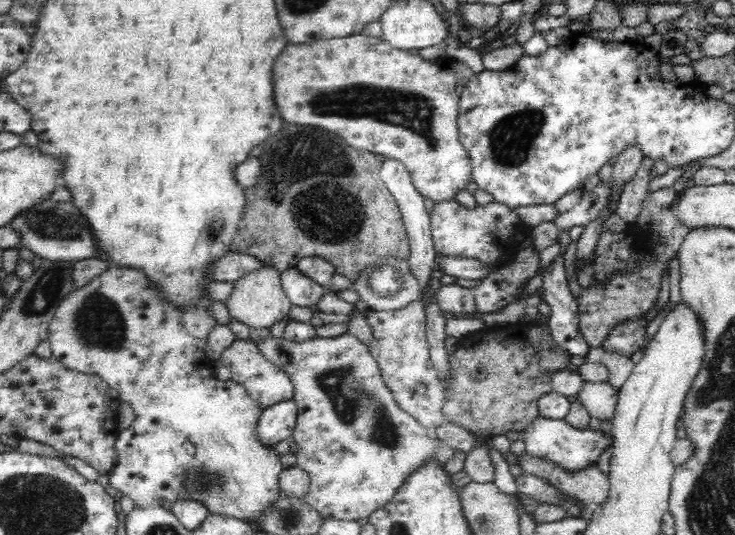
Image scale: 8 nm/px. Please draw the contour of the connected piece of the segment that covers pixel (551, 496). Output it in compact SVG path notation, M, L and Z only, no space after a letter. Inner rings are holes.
M523 474L515 477L518 485L518 492L528 495L528 498L536 499L540 503L554 503L562 508L567 514L567 518L580 516L578 514L578 505L576 501L578 497L568 496L560 488L554 487L550 481L546 481L543 477Z

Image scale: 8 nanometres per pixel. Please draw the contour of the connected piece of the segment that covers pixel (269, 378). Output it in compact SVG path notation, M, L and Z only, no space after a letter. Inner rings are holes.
M237 339L234 344L224 349L220 359L224 365L228 366L231 372L231 380L244 386L249 398L252 398L253 402L256 402L260 408L265 409L266 407L271 407L272 404L293 398L294 387L292 381L286 376L284 371L265 358L256 343L250 340Z

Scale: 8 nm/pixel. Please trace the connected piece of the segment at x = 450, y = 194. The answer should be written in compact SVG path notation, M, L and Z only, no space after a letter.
M357 34L347 37L338 37L328 40L317 40L313 43L294 44L287 41L286 48L280 52L280 60L276 60L276 64L272 66L272 88L274 93L274 101L280 115L282 115L283 124L300 124L304 126L320 126L328 132L336 132L344 138L346 144L350 144L352 148L360 148L360 150L368 150L378 156L384 156L385 159L393 159L403 164L410 175L412 185L415 191L431 200L435 205L437 202L452 201L457 202L456 196L460 192L467 190L468 184L473 182L472 179L472 163L469 159L469 152L461 144L457 117L459 112L460 96L466 88L470 78L475 75L474 71L461 61L457 61L449 56L445 56L438 61L424 60L420 55L411 54L409 51L394 48L388 44L384 37L372 37L363 34Z

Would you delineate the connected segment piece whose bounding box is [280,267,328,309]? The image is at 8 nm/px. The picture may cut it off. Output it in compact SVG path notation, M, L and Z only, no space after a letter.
M294 268L286 270L280 276L281 286L293 306L314 309L328 292L327 286L320 286L302 276Z

